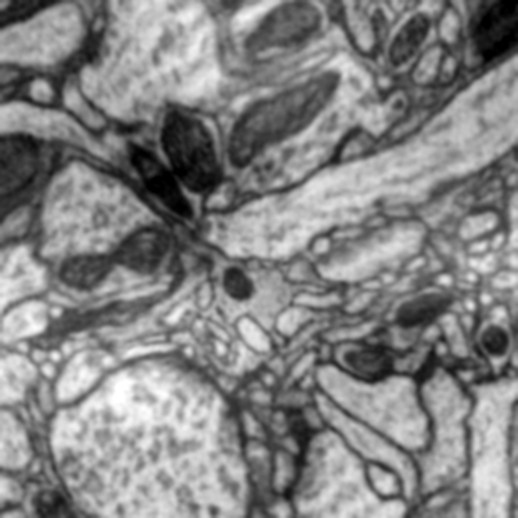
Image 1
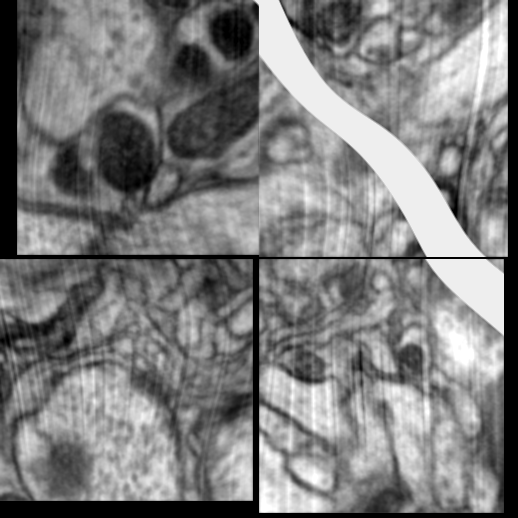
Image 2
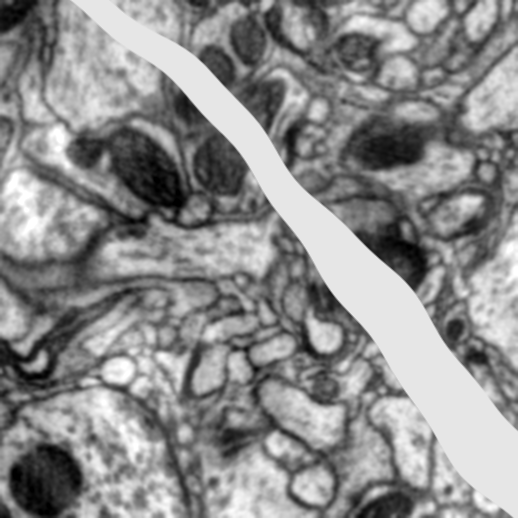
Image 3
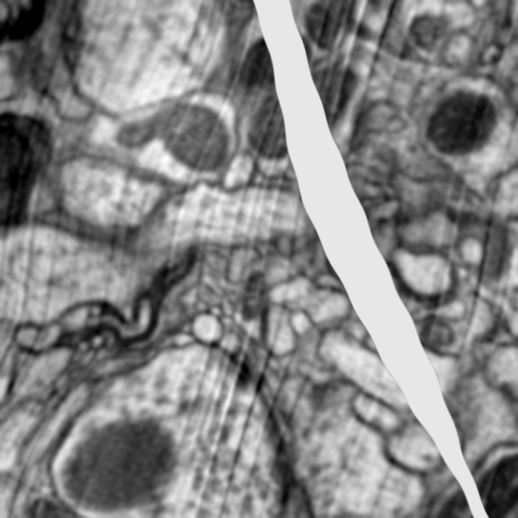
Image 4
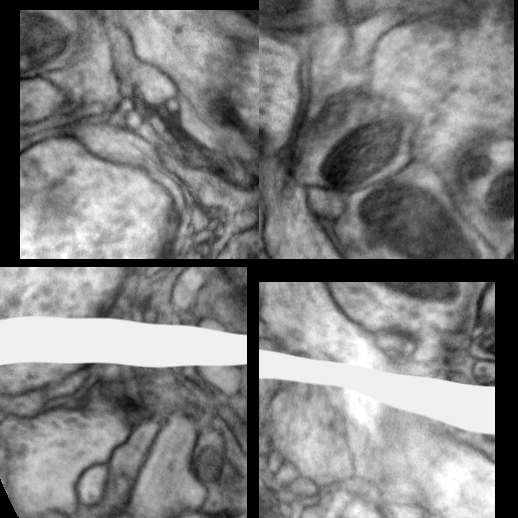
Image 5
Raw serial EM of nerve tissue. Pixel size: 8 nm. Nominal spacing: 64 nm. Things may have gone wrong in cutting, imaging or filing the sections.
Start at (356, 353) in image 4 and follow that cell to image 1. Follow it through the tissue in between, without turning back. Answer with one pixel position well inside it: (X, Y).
(390, 407)

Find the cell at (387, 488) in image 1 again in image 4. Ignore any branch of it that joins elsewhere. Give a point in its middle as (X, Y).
(415, 446)

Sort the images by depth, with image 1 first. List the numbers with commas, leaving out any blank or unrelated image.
1, 5, 2, 3, 4

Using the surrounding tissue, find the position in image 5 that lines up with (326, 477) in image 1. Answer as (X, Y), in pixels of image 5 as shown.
(77, 431)

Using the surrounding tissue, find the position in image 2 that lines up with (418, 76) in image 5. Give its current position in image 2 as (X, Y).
(82, 85)

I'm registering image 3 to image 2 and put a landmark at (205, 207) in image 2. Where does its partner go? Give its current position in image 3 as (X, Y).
(231, 237)

